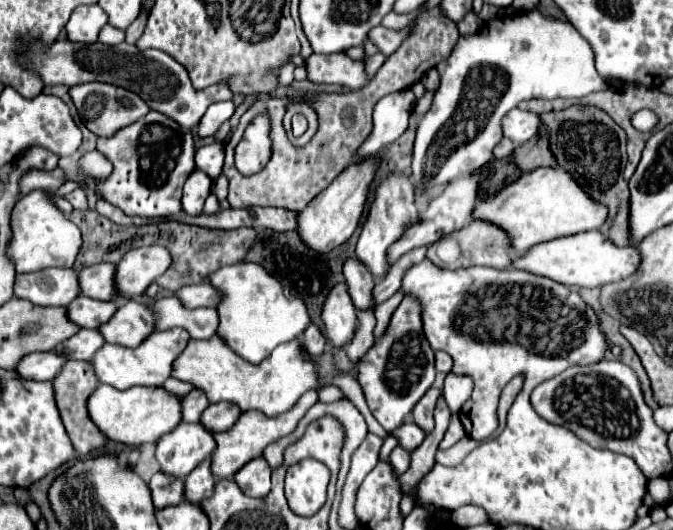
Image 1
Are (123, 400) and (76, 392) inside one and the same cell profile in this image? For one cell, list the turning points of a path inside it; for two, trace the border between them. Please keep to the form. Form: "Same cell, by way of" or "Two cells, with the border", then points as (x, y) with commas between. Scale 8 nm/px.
Two cells, with the border (100, 384), (88, 396), (86, 406), (91, 421), (95, 423), (98, 430), (102, 431), (108, 440)

